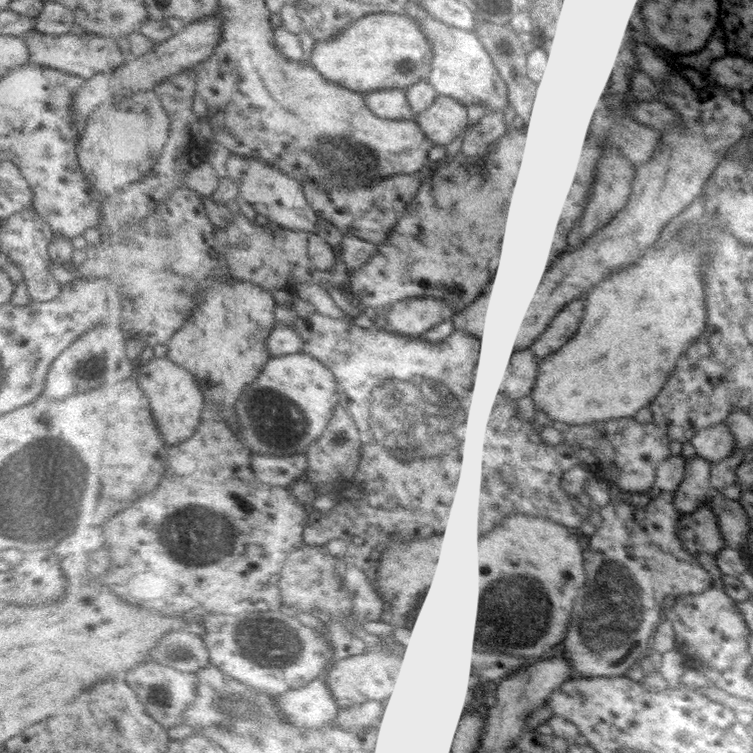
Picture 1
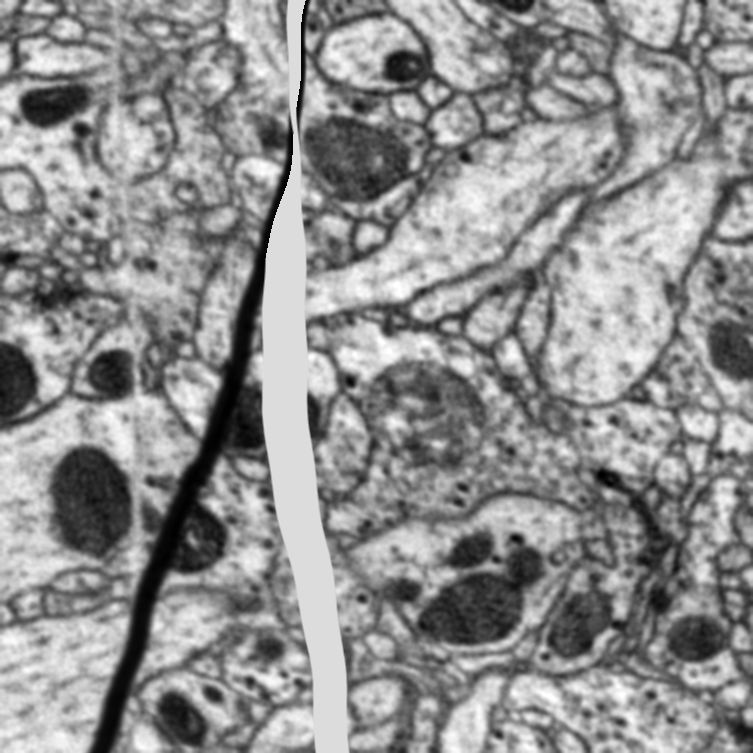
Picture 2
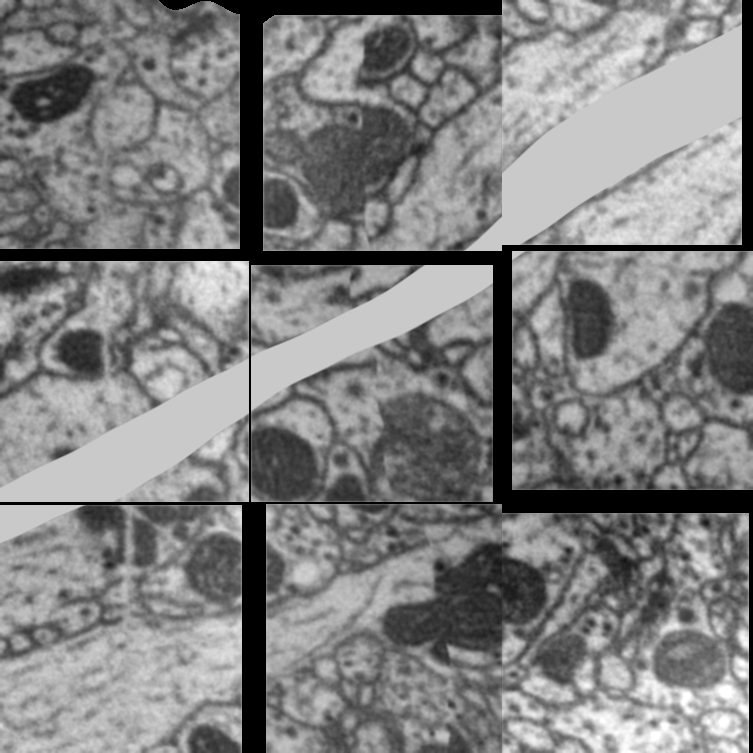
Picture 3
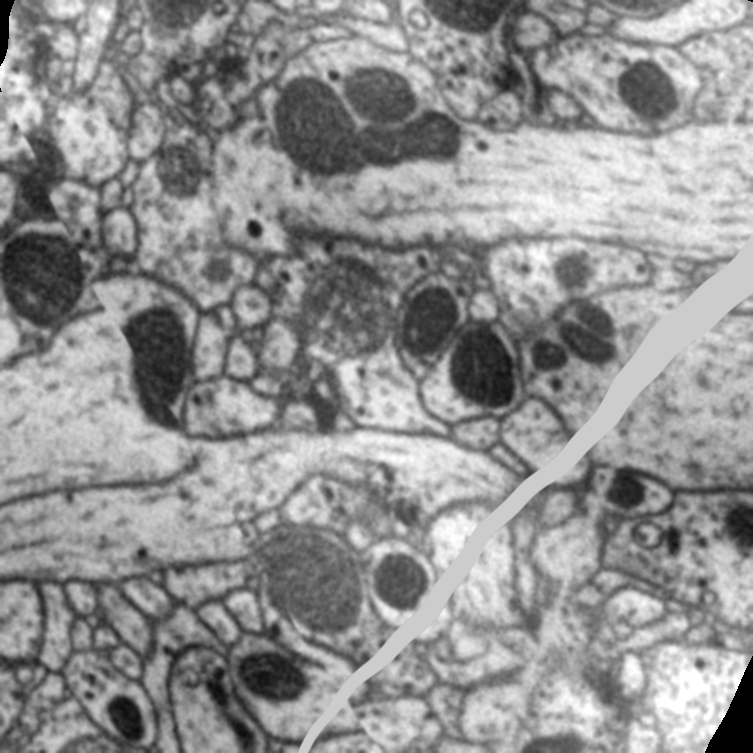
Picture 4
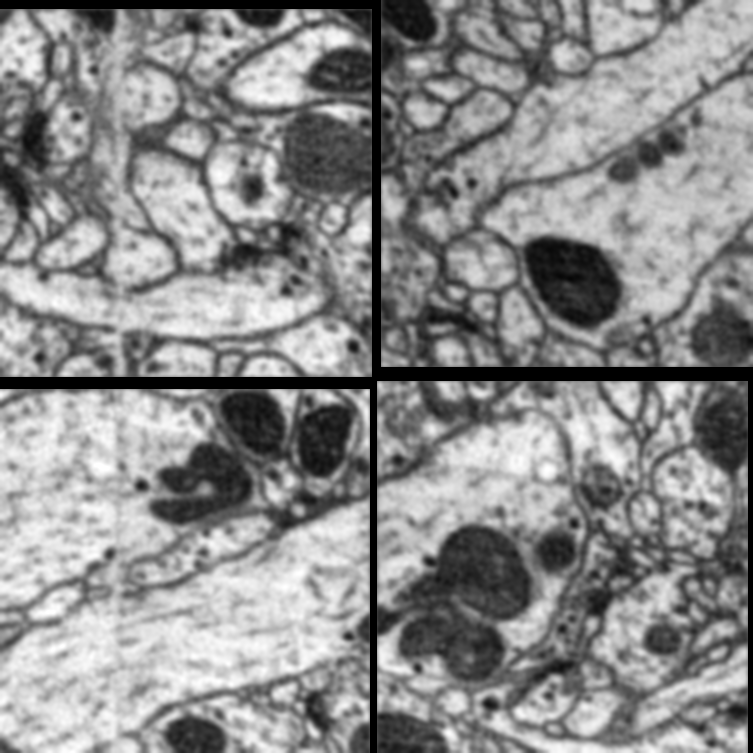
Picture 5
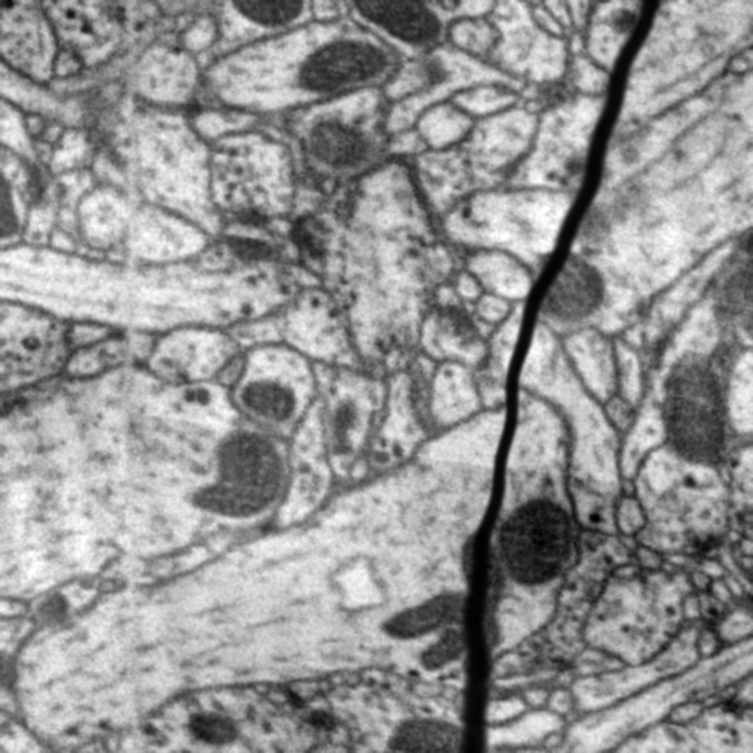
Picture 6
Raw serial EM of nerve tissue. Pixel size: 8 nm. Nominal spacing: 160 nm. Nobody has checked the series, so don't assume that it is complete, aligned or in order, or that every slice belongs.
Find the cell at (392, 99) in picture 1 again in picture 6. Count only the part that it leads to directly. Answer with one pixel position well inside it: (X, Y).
(443, 126)

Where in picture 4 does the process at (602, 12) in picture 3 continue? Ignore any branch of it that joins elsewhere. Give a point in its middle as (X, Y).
(55, 646)

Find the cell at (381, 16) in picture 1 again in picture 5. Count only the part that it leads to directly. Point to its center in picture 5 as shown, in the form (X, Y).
(328, 62)

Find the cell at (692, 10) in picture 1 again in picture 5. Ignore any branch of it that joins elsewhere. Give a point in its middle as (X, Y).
(612, 32)

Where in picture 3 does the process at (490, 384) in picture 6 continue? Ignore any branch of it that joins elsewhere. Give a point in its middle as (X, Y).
(549, 320)

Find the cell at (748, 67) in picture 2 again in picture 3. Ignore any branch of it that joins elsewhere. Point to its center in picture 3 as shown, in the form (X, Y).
(708, 2)

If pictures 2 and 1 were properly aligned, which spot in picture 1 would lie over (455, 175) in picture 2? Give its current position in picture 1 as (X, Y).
(442, 176)

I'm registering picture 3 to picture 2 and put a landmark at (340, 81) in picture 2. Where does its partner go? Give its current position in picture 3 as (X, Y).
(342, 95)

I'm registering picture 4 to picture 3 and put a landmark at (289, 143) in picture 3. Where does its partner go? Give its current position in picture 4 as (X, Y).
(361, 628)

